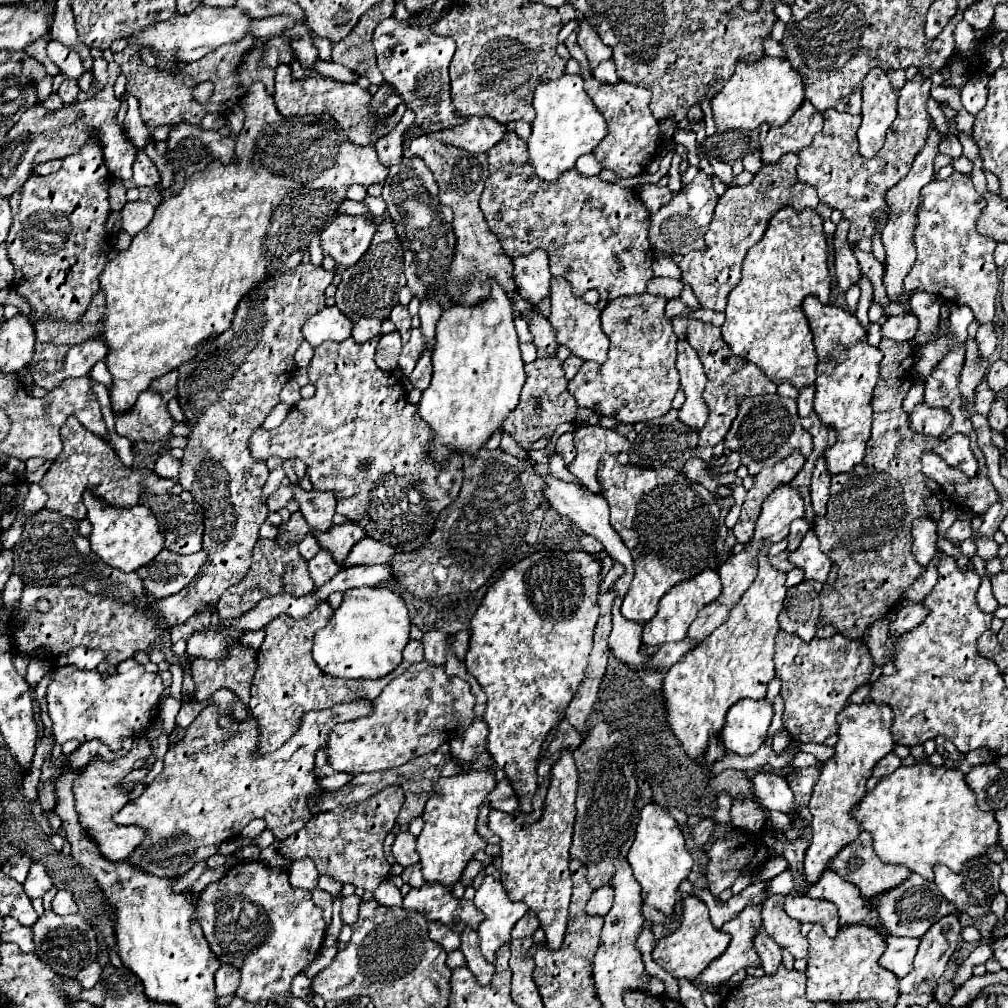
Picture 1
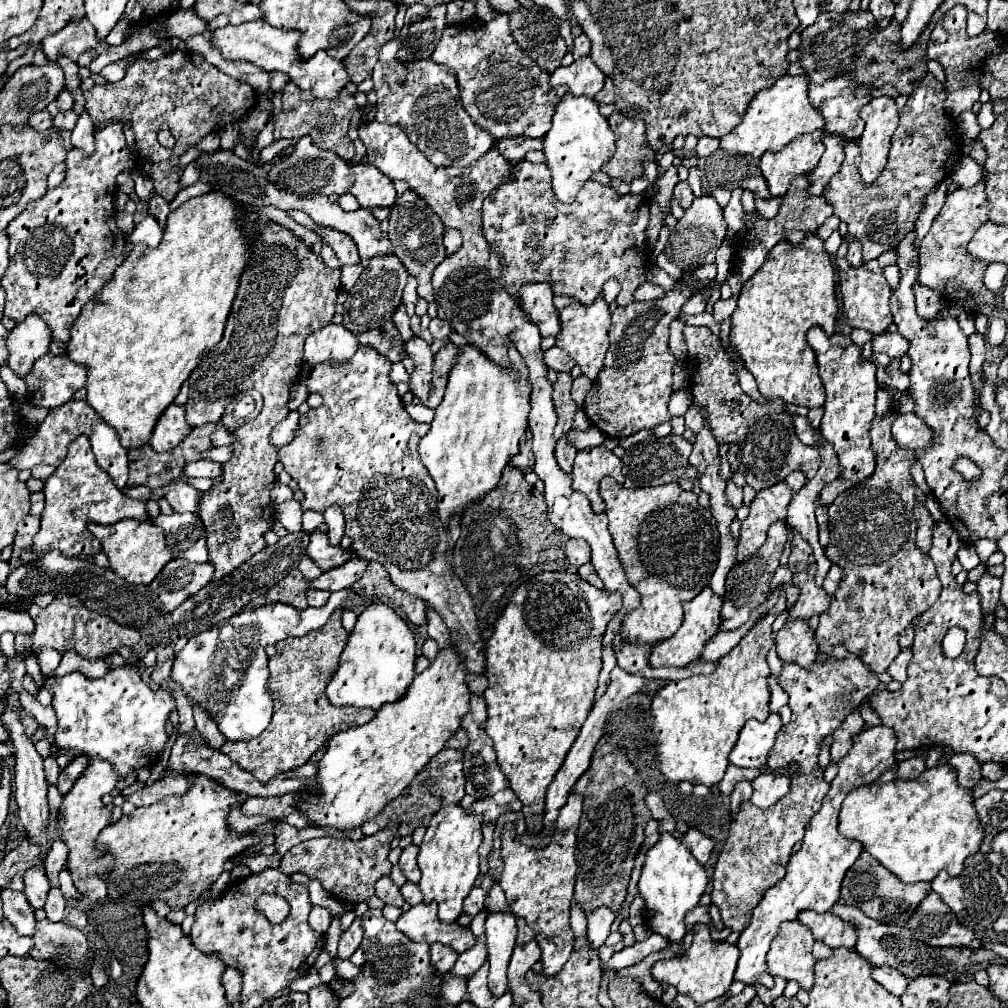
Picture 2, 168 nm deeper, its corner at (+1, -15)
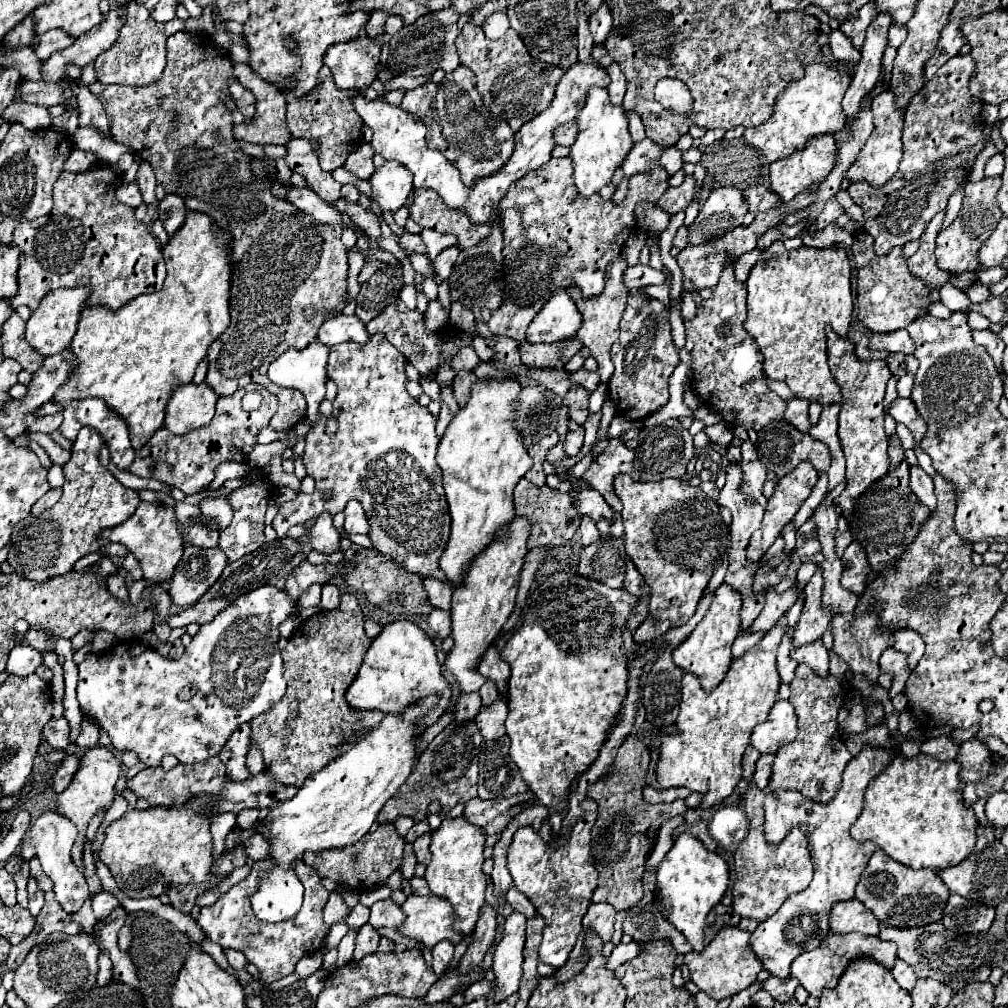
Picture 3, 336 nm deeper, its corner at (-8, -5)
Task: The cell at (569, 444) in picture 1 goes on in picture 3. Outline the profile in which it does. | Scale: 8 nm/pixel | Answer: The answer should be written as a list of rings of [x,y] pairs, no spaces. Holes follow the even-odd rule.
[[[568,423],[568,433],[566,433],[566,439],[564,439],[564,451],[568,457],[576,457],[580,453],[584,445],[584,429],[582,425],[576,425],[576,423]]]

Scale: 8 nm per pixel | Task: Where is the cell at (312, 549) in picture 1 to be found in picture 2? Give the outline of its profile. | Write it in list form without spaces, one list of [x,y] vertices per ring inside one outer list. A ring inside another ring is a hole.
[[[303,557],[301,563],[299,563],[299,571],[305,575],[305,579],[317,579],[323,571],[309,559],[309,557]]]

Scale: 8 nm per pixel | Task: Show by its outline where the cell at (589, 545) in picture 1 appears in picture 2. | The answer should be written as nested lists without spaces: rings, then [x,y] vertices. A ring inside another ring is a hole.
[[[569,539],[567,547],[565,547],[565,553],[567,553],[567,559],[575,567],[581,567],[581,565],[591,561],[591,547],[583,539]]]

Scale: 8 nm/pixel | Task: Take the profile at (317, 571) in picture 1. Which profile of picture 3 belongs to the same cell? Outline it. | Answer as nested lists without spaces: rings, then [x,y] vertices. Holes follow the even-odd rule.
[[[326,583],[322,587],[322,601],[320,601],[320,609],[336,609],[340,605],[340,591],[336,585]]]

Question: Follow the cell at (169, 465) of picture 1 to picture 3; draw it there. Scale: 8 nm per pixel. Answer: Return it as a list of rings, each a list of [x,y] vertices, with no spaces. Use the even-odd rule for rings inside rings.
[[[206,495],[206,497],[202,497],[198,507],[200,507],[202,515],[216,519],[220,529],[228,527],[232,521],[232,507],[228,505],[228,497],[224,497],[224,495]]]

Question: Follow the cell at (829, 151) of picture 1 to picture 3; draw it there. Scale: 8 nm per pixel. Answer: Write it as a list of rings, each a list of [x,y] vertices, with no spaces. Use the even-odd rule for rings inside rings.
[[[956,55],[948,59],[938,69],[938,73],[924,85],[924,89],[920,89],[914,95],[914,101],[910,101],[910,109],[906,109],[904,113],[904,129],[902,129],[904,155],[896,175],[884,187],[878,189],[870,187],[868,181],[850,183],[848,195],[864,211],[864,231],[874,237],[874,251],[878,255],[886,255],[896,245],[904,245],[908,241],[920,239],[928,221],[934,217],[934,213],[946,207],[948,197],[954,193],[956,185],[970,175],[978,153],[984,149],[984,135],[982,135],[984,121],[980,117],[982,101],[978,101],[978,97],[970,95],[968,91],[968,79],[972,77],[972,73],[974,73],[974,59],[970,55]]]

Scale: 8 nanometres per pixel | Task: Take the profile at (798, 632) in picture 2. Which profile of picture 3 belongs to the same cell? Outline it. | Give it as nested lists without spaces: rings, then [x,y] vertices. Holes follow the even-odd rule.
[[[822,639],[818,641],[812,641],[804,647],[798,647],[798,649],[792,649],[790,651],[790,657],[798,663],[806,663],[814,669],[814,673],[818,673],[820,677],[826,677],[828,673],[828,649],[824,647]]]

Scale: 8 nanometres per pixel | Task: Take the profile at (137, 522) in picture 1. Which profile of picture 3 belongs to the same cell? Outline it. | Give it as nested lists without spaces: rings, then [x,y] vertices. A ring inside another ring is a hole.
[[[142,501],[142,505],[138,505],[136,513],[130,519],[126,519],[124,523],[110,527],[110,529],[102,529],[102,537],[126,545],[128,551],[138,559],[144,579],[148,579],[148,581],[170,579],[176,563],[182,557],[182,549],[184,549],[174,509],[162,509],[158,503],[146,503],[146,501]]]

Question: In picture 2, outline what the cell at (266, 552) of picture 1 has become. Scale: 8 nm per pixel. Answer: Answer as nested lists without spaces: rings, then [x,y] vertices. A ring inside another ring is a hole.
[[[299,569],[291,571],[283,581],[279,581],[265,597],[267,603],[279,601],[279,603],[287,603],[293,605],[297,609],[305,609],[307,607],[307,597],[305,597],[307,589],[305,589],[305,577],[301,575]]]

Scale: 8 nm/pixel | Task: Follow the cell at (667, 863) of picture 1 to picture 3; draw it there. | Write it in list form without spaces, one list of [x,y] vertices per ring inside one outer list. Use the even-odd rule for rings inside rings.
[[[682,833],[676,837],[672,849],[666,853],[662,865],[658,867],[658,889],[656,903],[662,909],[662,915],[688,939],[694,951],[702,951],[704,939],[704,919],[708,911],[722,899],[726,893],[730,873],[726,861],[718,853],[710,853],[696,837]]]

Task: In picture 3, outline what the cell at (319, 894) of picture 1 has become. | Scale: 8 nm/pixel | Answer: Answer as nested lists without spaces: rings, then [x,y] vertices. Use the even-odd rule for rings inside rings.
[[[330,893],[330,899],[324,907],[324,923],[326,925],[332,925],[332,923],[338,923],[342,919],[346,919],[346,915],[350,913],[348,905],[344,903],[344,899],[340,897],[340,893]]]

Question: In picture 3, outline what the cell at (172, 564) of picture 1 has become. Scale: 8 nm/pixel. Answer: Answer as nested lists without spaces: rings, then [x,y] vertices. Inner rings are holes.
[[[194,545],[184,547],[184,555],[170,577],[168,593],[174,605],[188,607],[202,597],[210,585],[220,577],[228,559],[220,547],[202,549]]]

